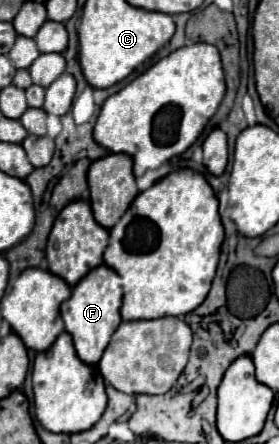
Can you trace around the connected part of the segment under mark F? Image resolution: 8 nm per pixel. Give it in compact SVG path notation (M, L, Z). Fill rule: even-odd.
M101 264L101 266L93 268L87 276L83 276L73 286L71 298L61 304L61 316L65 322L65 330L73 336L77 356L85 364L95 366L99 362L99 358L101 358L103 350L107 348L115 328L119 326L119 322L121 322L121 314L119 314L121 296L123 296L121 276L113 268Z

